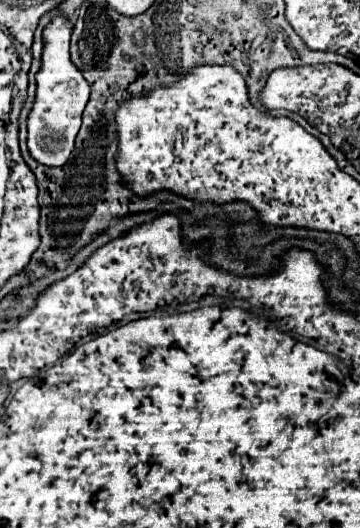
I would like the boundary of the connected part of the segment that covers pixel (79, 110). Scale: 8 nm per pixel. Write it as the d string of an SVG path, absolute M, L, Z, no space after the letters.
M55 16L43 30L43 58L37 72L35 102L27 118L27 146L33 160L43 166L61 168L75 146L75 136L81 128L81 116L89 102L91 86L69 58L69 38L73 22L67 16Z

